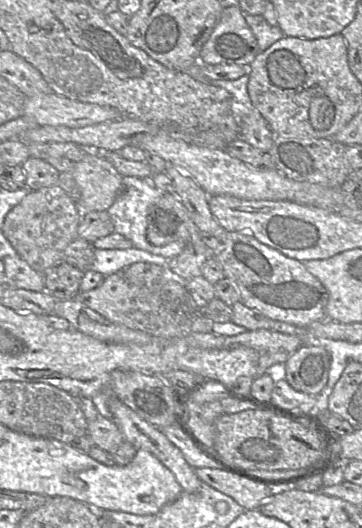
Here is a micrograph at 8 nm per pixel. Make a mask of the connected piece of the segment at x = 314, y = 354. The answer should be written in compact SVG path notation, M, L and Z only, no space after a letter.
M302 345L284 363L285 379L296 391L319 395L327 384L330 362L325 348Z

